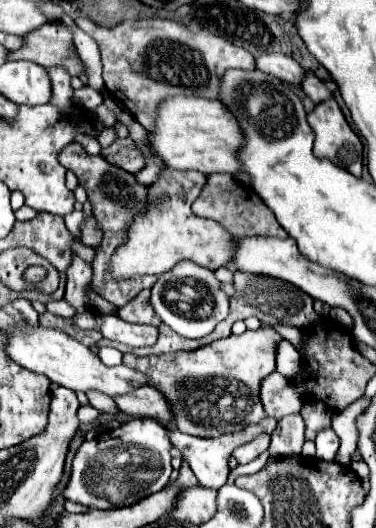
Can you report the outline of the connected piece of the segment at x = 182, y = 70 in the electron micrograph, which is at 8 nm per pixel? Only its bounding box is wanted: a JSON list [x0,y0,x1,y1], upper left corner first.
[76,17,254,131]

